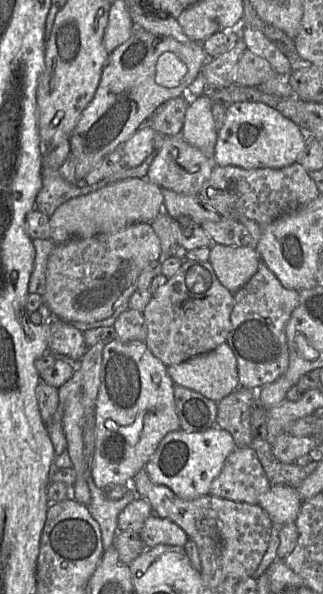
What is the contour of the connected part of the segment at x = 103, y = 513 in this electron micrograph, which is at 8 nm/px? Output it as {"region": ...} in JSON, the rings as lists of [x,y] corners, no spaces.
{"region":[[[92,470],[87,478],[91,500],[87,505],[92,517],[98,522],[102,535],[104,551],[113,546],[114,538],[118,530],[118,516],[122,510],[133,500],[137,494],[134,490],[128,492],[119,500],[109,500],[102,489],[99,489],[93,480]]]}

